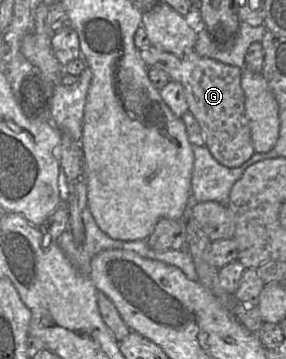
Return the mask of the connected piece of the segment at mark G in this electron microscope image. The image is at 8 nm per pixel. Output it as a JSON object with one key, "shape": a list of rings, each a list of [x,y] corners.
{"shape":[[[153,45],[141,49],[139,56],[149,68],[159,68],[169,76],[170,80],[181,83],[185,91],[188,111],[199,123],[206,147],[220,164],[228,168],[237,168],[252,157],[255,151],[245,112],[241,68],[201,57],[195,51],[175,55]]]}

